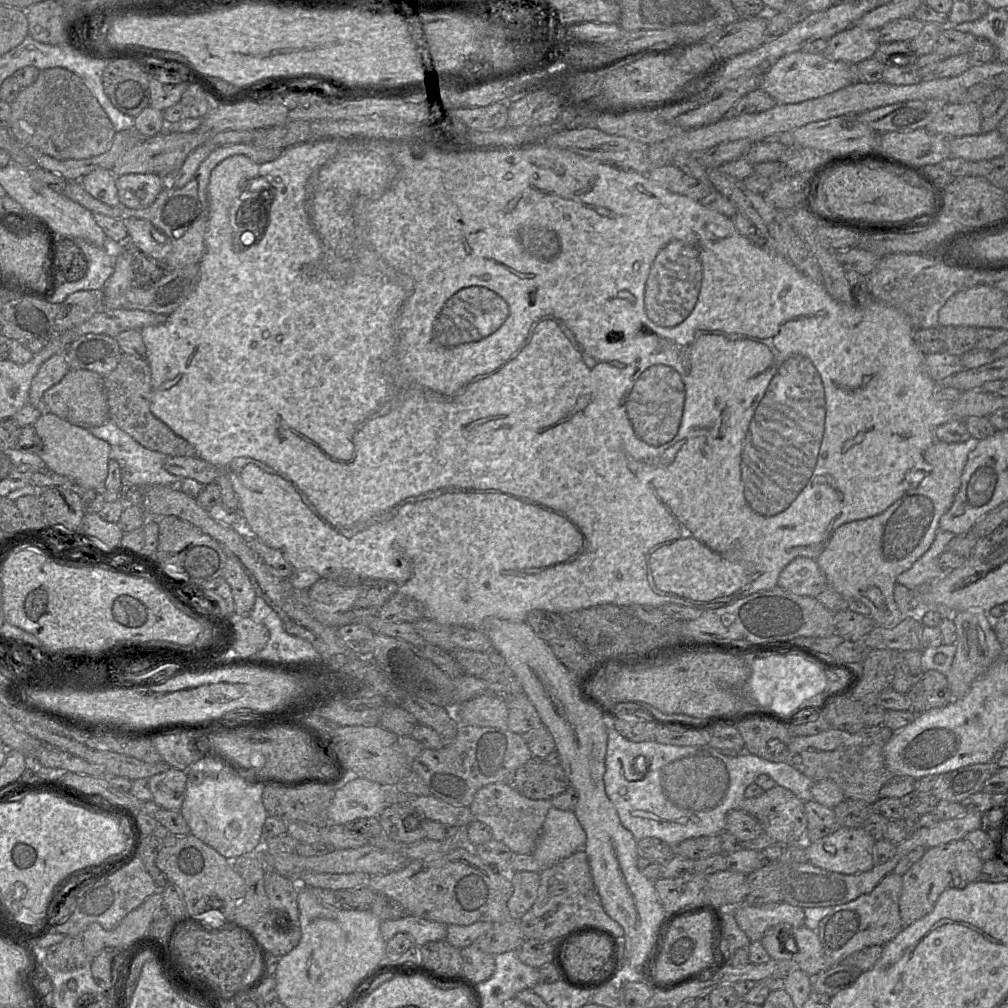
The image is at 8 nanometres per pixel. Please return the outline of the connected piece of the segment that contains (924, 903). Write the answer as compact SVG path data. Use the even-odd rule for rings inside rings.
M966 839L928 848L922 858L902 876L899 909L903 927L930 913L939 896L948 888L961 888L978 881L984 862Z

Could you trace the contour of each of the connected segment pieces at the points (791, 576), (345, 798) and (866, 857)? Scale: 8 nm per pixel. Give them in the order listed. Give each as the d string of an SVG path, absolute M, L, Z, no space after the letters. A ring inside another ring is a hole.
M797 557L780 572L777 586L795 595L817 597L827 580L816 559Z
M355 778L335 788L327 809L327 823L346 825L359 818L378 817L386 806L386 787Z
M840 826L835 832L813 842L803 843L807 861L821 869L844 875L873 868L875 840L863 827Z

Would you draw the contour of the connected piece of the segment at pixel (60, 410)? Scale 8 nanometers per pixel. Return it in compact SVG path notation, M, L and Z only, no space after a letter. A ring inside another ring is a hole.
M70 369L55 385L47 389L36 407L41 414L53 413L67 422L88 429L108 420L107 397L103 377L85 369Z

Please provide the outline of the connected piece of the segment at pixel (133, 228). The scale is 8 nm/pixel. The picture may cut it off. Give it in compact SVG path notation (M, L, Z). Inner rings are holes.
M129 218L124 221L128 243L137 251L164 264L172 250L169 238L144 219Z

